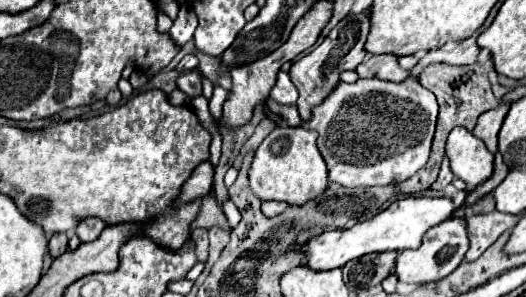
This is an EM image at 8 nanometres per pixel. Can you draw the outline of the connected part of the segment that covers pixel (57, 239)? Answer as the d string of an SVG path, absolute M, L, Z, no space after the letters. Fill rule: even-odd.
M54 234L54 236L50 238L48 250L50 250L50 256L52 256L52 258L62 256L62 254L68 250L68 238L66 238L66 234Z

